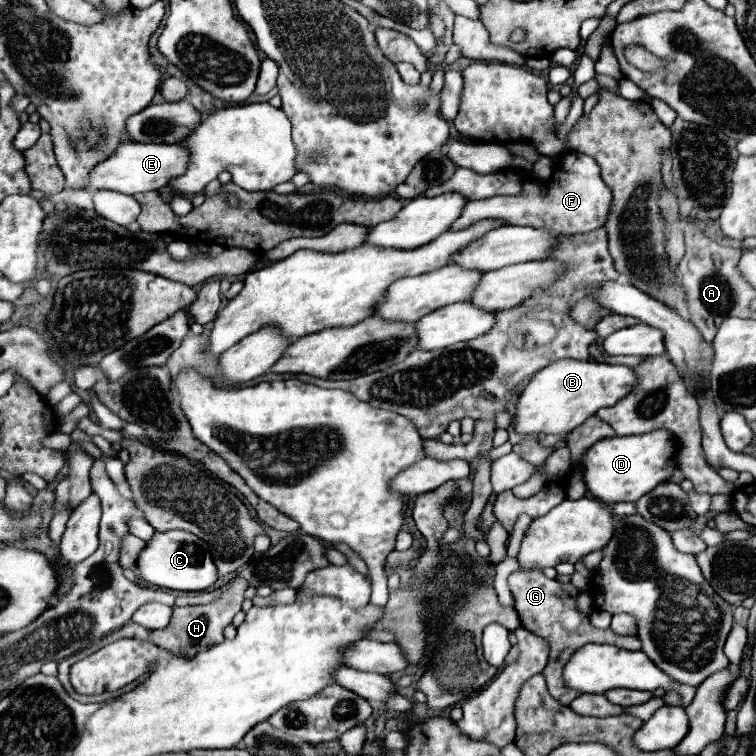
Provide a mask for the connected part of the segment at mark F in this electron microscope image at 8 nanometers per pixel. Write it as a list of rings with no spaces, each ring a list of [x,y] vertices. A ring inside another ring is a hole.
[[[567,150],[555,158],[553,176],[545,182],[547,192],[541,192],[541,182],[531,180],[523,184],[523,192],[519,196],[493,196],[483,200],[471,200],[459,220],[449,230],[463,230],[465,226],[493,218],[503,220],[505,224],[513,226],[533,226],[533,228],[547,228],[561,234],[579,234],[601,228],[609,216],[609,206],[613,200],[611,190],[601,182],[599,166],[587,154]]]

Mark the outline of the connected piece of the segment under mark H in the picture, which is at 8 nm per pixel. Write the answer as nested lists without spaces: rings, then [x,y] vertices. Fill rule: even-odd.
[[[243,578],[233,580],[223,586],[223,592],[217,600],[205,604],[205,606],[185,606],[185,608],[173,608],[173,618],[171,624],[163,630],[147,630],[135,622],[125,624],[123,628],[117,630],[119,638],[143,638],[149,640],[169,652],[175,652],[177,656],[195,656],[195,652],[207,650],[211,644],[219,644],[223,640],[223,628],[233,620],[233,616],[241,610],[241,604],[245,600],[245,590],[247,582]]]

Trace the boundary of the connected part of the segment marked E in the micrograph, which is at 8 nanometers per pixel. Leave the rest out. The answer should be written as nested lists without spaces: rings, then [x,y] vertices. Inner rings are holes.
[[[123,142],[115,156],[103,160],[103,164],[95,166],[91,172],[91,184],[87,190],[107,188],[123,194],[139,194],[149,190],[159,190],[167,186],[169,180],[181,176],[189,164],[189,150],[183,144],[151,144],[151,142]]]

